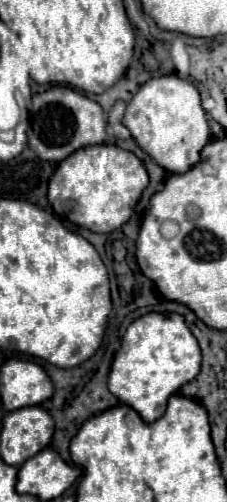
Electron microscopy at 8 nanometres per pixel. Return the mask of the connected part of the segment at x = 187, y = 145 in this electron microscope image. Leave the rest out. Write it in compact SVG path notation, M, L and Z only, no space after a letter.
M164 75L146 81L126 107L122 121L142 151L146 151L168 173L186 173L200 161L200 151L210 141L206 111L200 105L198 89L178 75Z

